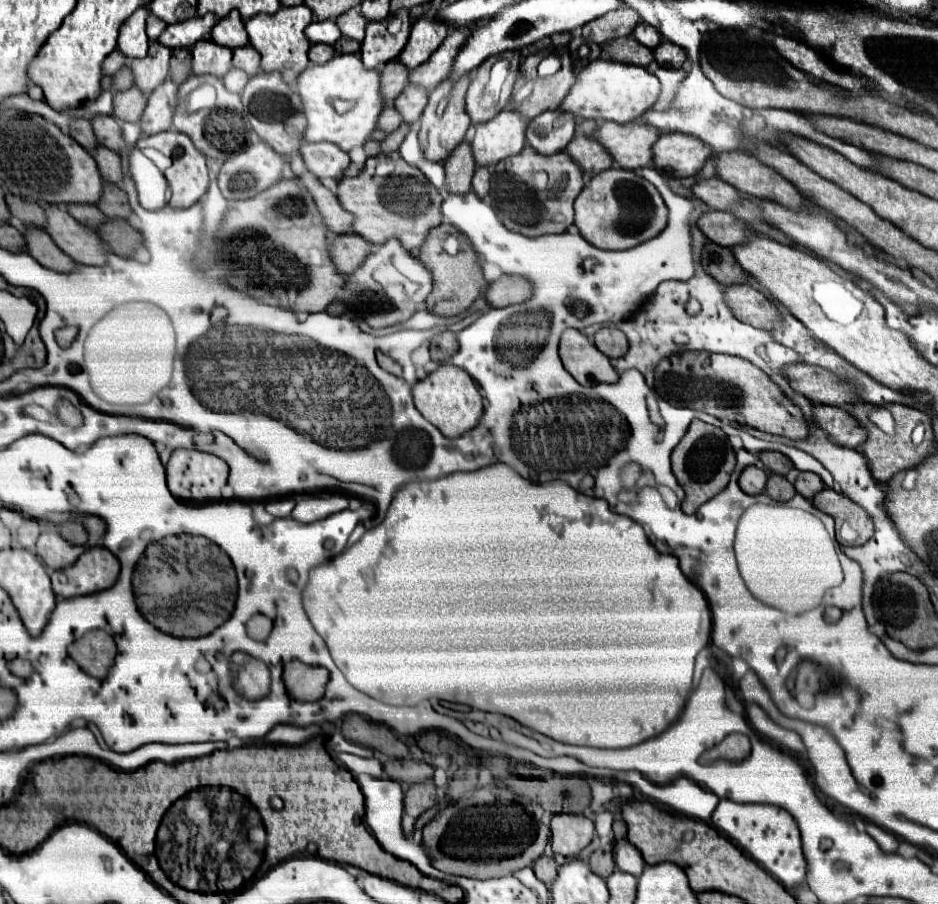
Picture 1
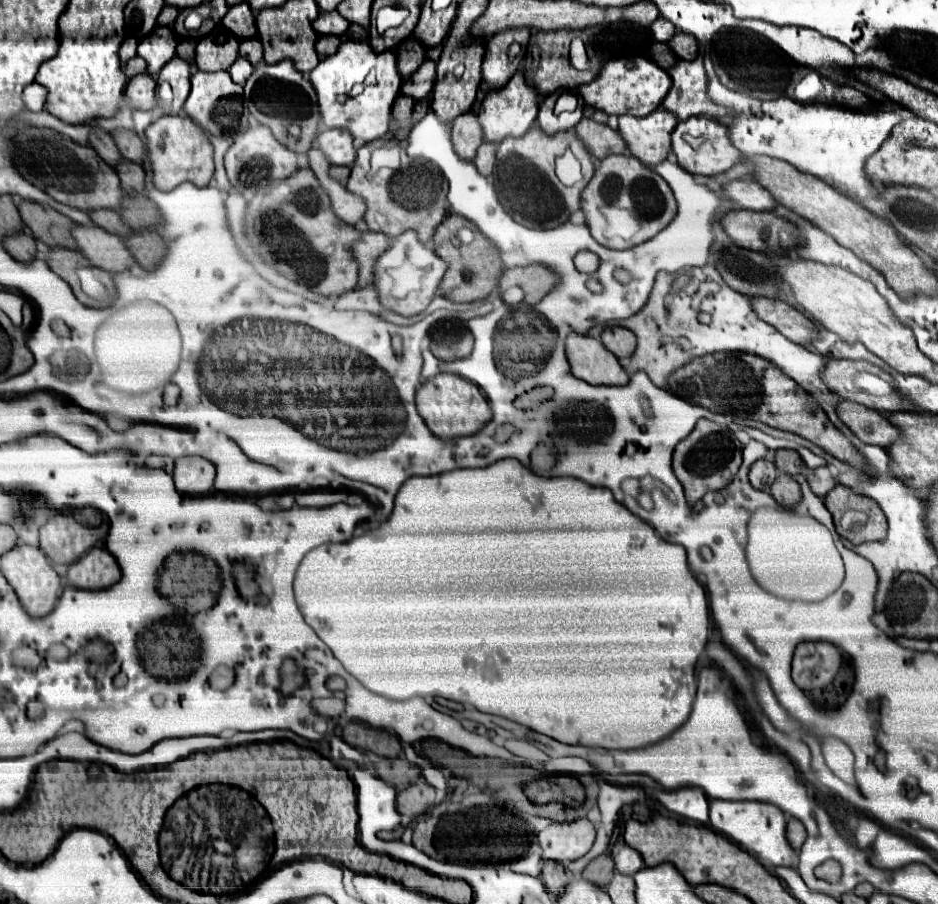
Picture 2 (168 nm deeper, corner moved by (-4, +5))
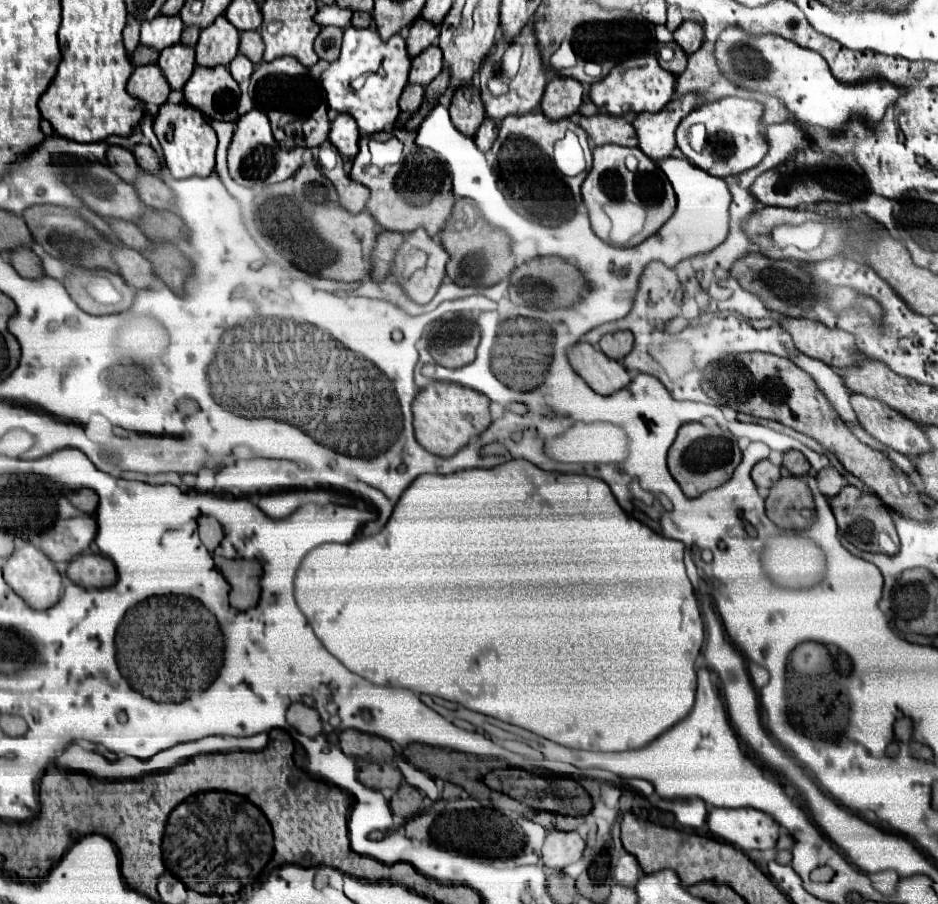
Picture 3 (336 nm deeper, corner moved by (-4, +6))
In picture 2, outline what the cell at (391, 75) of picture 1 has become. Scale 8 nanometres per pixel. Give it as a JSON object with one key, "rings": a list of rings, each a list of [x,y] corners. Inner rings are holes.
{"rings":[[[405,39],[397,51],[397,71],[403,79],[409,79],[417,69],[419,65],[425,61],[425,51],[423,47],[419,47],[419,43],[415,43],[415,39]]]}

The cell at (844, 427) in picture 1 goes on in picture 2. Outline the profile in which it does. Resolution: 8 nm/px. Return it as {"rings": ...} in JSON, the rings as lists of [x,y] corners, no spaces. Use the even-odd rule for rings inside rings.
{"rings":[[[841,401],[837,415],[863,443],[869,445],[887,447],[887,443],[895,443],[895,435],[899,435],[887,417],[855,401]]]}

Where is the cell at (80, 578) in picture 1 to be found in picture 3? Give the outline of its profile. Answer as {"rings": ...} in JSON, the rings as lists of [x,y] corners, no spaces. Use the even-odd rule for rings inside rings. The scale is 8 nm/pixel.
{"rings":[[[81,554],[67,566],[67,576],[83,588],[107,588],[117,580],[113,562],[101,554]]]}

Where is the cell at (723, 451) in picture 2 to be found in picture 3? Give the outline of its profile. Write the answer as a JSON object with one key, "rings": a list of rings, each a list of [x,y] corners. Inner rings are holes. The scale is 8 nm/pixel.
{"rings":[[[689,422],[679,428],[679,434],[671,444],[667,458],[669,472],[687,498],[701,496],[703,492],[725,484],[733,476],[739,462],[741,462],[741,450],[737,446],[737,438],[719,426],[707,428],[699,422]]]}

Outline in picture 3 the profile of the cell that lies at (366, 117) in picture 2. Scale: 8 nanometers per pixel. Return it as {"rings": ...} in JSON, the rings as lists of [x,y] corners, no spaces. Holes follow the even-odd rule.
{"rings":[[[349,26],[343,34],[339,60],[331,62],[329,68],[321,74],[327,102],[333,110],[351,114],[357,120],[361,132],[381,132],[391,126],[399,116],[399,96],[407,84],[409,66],[411,58],[407,54],[405,38],[401,34],[395,34],[387,42],[383,42],[377,30]]]}

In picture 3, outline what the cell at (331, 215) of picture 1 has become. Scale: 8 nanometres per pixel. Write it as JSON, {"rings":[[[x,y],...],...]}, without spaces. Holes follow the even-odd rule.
{"rings":[[[337,156],[337,164],[333,170],[327,170],[325,172],[327,178],[335,184],[337,188],[337,194],[339,194],[339,202],[345,210],[357,214],[357,212],[363,212],[365,210],[365,204],[369,200],[369,190],[359,184],[359,182],[353,182],[345,170],[343,170],[343,160],[341,156]]]}

